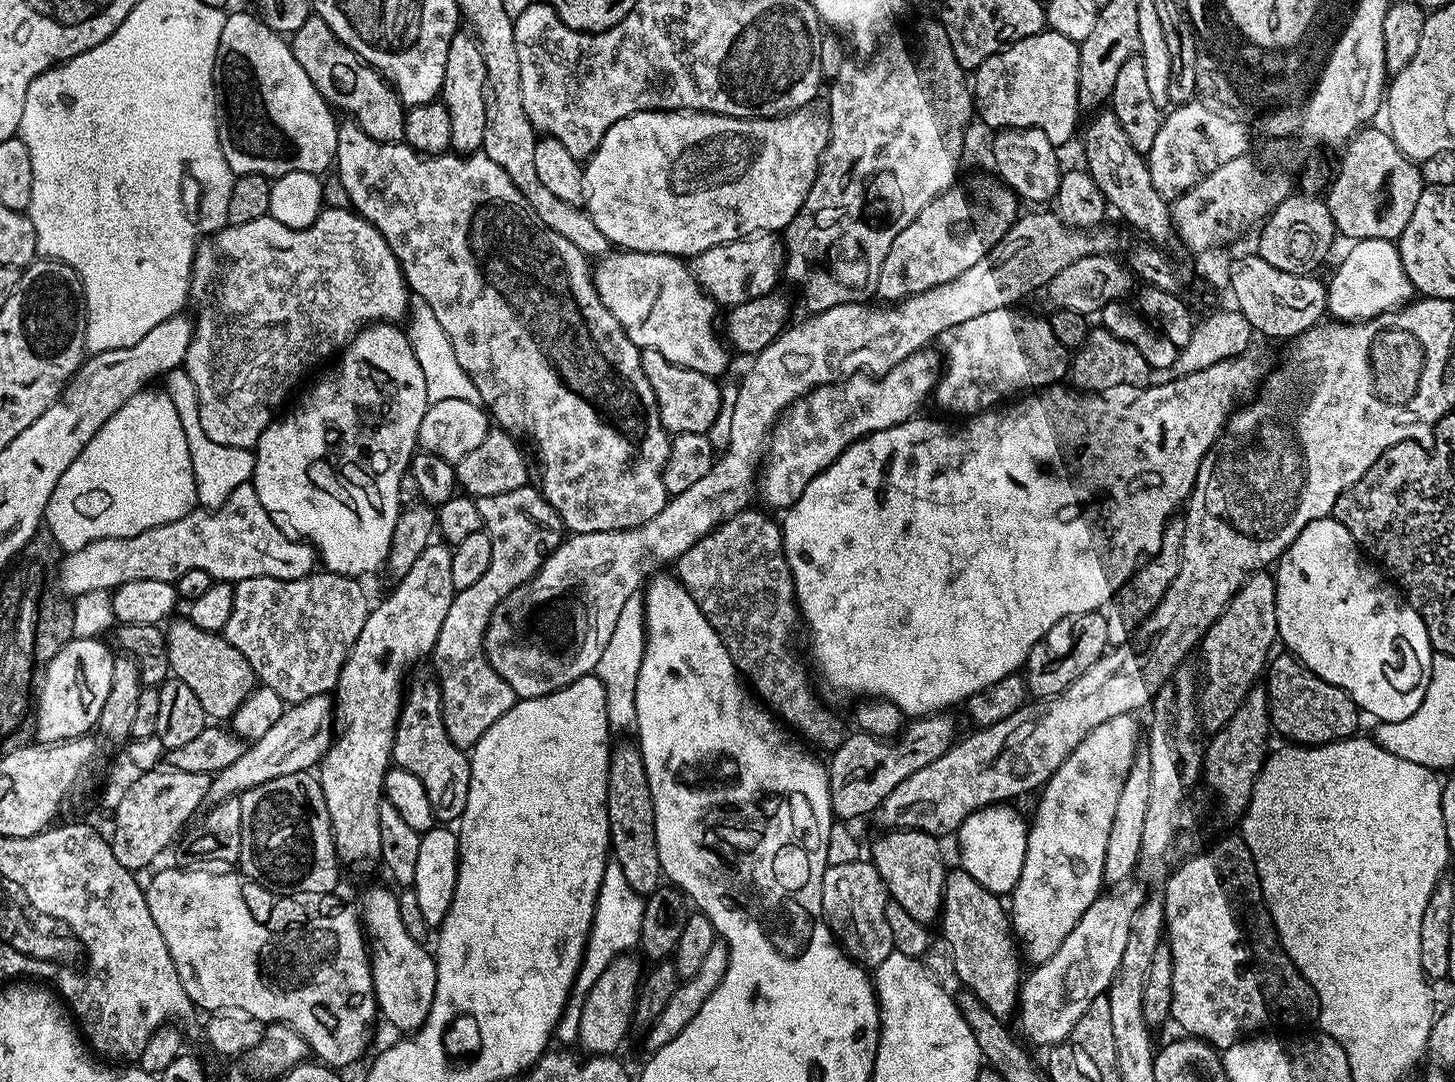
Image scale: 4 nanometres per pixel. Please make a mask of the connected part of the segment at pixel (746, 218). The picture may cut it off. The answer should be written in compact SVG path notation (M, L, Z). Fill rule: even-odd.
M813 102L795 108L793 112L785 112L782 116L767 118L749 118L743 120L737 116L719 116L716 112L699 110L657 110L654 112L635 112L610 126L597 146L595 152L587 157L583 165L585 180L584 204L588 217L606 234L609 245L630 252L653 252L654 254L670 254L681 258L691 258L700 252L710 250L719 244L743 240L755 232L775 232L788 227L788 223L798 214L802 202L806 202L806 194L810 194L810 186L820 169L820 160L830 138L830 118L828 109L823 103Z

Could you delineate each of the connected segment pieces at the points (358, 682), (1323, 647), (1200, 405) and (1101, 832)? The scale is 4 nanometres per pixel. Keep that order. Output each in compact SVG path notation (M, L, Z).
M430 542L426 550L418 554L418 562L410 566L402 579L395 581L396 589L377 608L375 605L369 611L362 626L362 634L358 634L340 671L334 689L334 724L338 731L332 745L328 747L328 753L318 765L318 779L326 798L326 810L330 814L336 859L346 866L347 871L349 868L352 872L372 872L380 864L380 806L384 795L384 776L392 764L400 705L406 695L408 671L423 656L424 659L431 657L432 648L438 642L438 630L442 630L442 622L446 622L446 610L450 610L456 592L454 578L450 578L451 562L452 548L449 545Z
M1335 518L1310 522L1280 555L1274 575L1278 640L1288 647L1285 649L1291 655L1301 660L1318 678L1346 690L1361 713L1368 715L1369 712L1377 716L1377 721L1402 722L1418 710L1430 686L1434 655L1426 626L1403 595L1394 590L1393 581L1386 578L1379 567L1369 563L1342 522Z
M1245 354L1236 356L1230 360L1214 362L1212 366L1188 375L1177 375L1166 385L1149 386L1137 395L1140 396L1137 400L1130 401L1125 408L1111 408L1104 401L1107 399L1093 398L1088 394L1080 395L1075 391L1072 391L1073 393L1067 392L1066 389L1060 388L1064 386L1049 386L1037 391L1035 394L1025 395L1023 398L1020 398L1025 398L1025 400L1020 400L1017 404L1012 404L1009 408L1002 409L1001 412L996 412L997 410L981 411L979 414L965 419L961 423L964 424L961 428L955 428L952 424L943 424L940 420L920 420L921 418L913 418L902 422L898 426L890 426L886 430L878 430L874 434L864 436L858 442L854 442L835 462L830 466L826 466L826 470L819 472L810 482L810 486L806 486L806 490L802 490L798 502L794 502L791 508L783 513L784 557L792 571L792 581L794 582L794 590L796 591L796 607L798 609L799 619L802 621L803 627L804 624L808 627L808 644L812 647L813 661L811 660L811 663L814 665L814 668L814 663L816 663L816 668L820 671L821 678L834 691L849 692L852 696L860 696L856 698L892 700L894 706L898 706L898 710L902 710L905 717L908 718L919 718L922 716L930 716L933 712L952 710L955 704L963 705L974 694L978 694L982 690L994 686L994 682L1019 673L1027 665L1028 655L1032 647L1041 643L1045 639L1043 636L1055 624L1060 624L1064 619L1067 621L1069 618L1075 618L1087 612L1101 611L1107 605L1108 599L1136 573L1136 569L1141 563L1142 558L1150 557L1158 551L1162 546L1164 528L1168 525L1169 520L1173 519L1175 512L1172 511L1176 507L1179 509L1187 501L1188 497L1192 495L1192 487L1198 478L1198 470L1202 466L1202 458L1212 449L1212 443L1220 437L1224 425L1228 422L1228 417L1234 411L1234 406L1247 401L1257 391L1261 380L1262 371L1260 372L1259 362L1252 357L1252 354Z
M1130 712L1118 714L1118 718L1110 718L1090 730L1041 789L1042 796L1028 827L1022 873L1010 893L1011 927L1023 959L1032 962L1031 965L1044 964L1056 954L1082 914L1102 892L1107 839L1110 838L1111 823L1114 822L1118 793L1122 791L1122 782L1126 782L1126 774L1130 774L1132 759L1142 740L1142 728L1136 725L1136 719Z

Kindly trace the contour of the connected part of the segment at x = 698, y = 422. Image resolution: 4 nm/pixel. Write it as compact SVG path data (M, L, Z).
M643 349L640 357L642 370L650 382L650 390L654 390L658 414L664 429L672 436L707 434L714 418L718 418L720 413L721 385L711 376L698 374L698 370L683 368L662 358L658 350Z

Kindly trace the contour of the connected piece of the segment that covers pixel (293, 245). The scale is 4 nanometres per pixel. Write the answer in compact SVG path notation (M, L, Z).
M351 207L329 208L314 218L314 222L305 228L282 226L275 216L254 218L254 222L228 224L201 239L196 246L196 254L192 263L191 303L196 303L194 315L194 331L192 341L188 344L188 353L183 367L194 378L194 390L198 390L198 418L202 422L202 430L206 430L206 438L218 442L222 446L255 449L260 436L273 422L276 412L284 404L284 399L292 392L292 387L311 370L315 364L323 362L327 356L335 357L337 353L348 347L348 343L357 336L363 328L377 322L400 322L410 311L410 289L404 279L404 272L399 262L394 258L386 238L377 228L357 214Z

